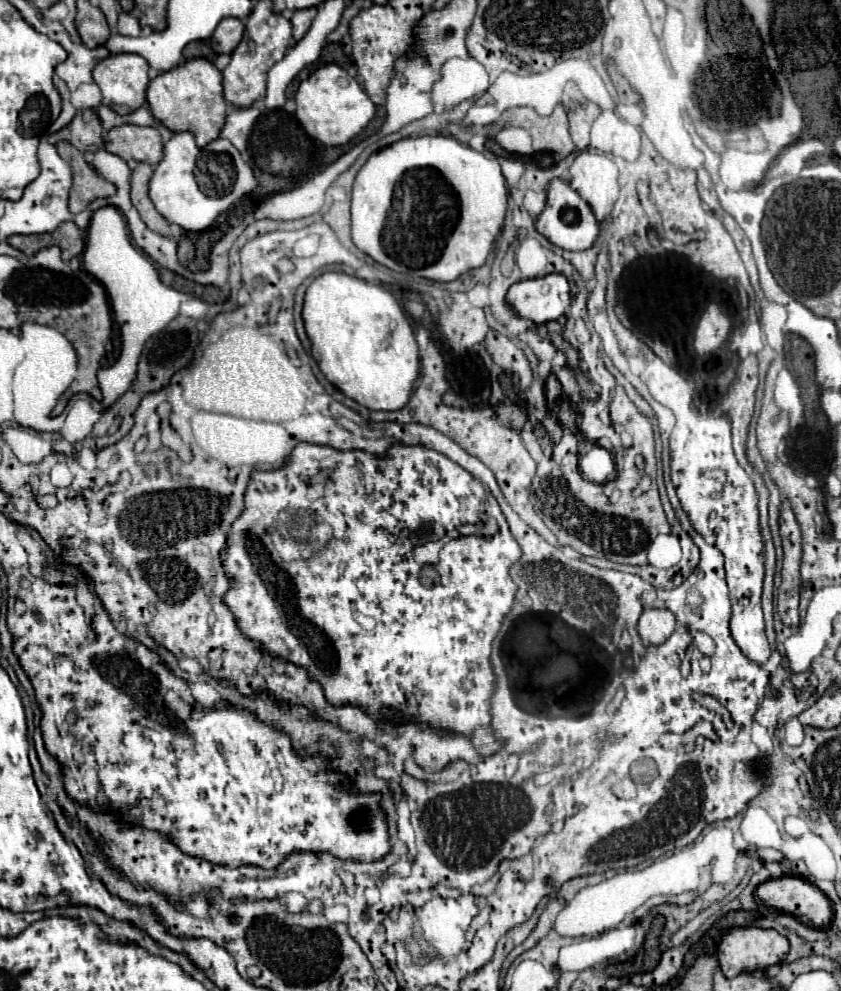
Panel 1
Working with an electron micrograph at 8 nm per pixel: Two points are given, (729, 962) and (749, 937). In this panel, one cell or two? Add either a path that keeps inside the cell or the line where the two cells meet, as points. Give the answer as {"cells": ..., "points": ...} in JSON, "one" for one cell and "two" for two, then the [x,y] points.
{"cells":"one","points":[[737,951]]}

